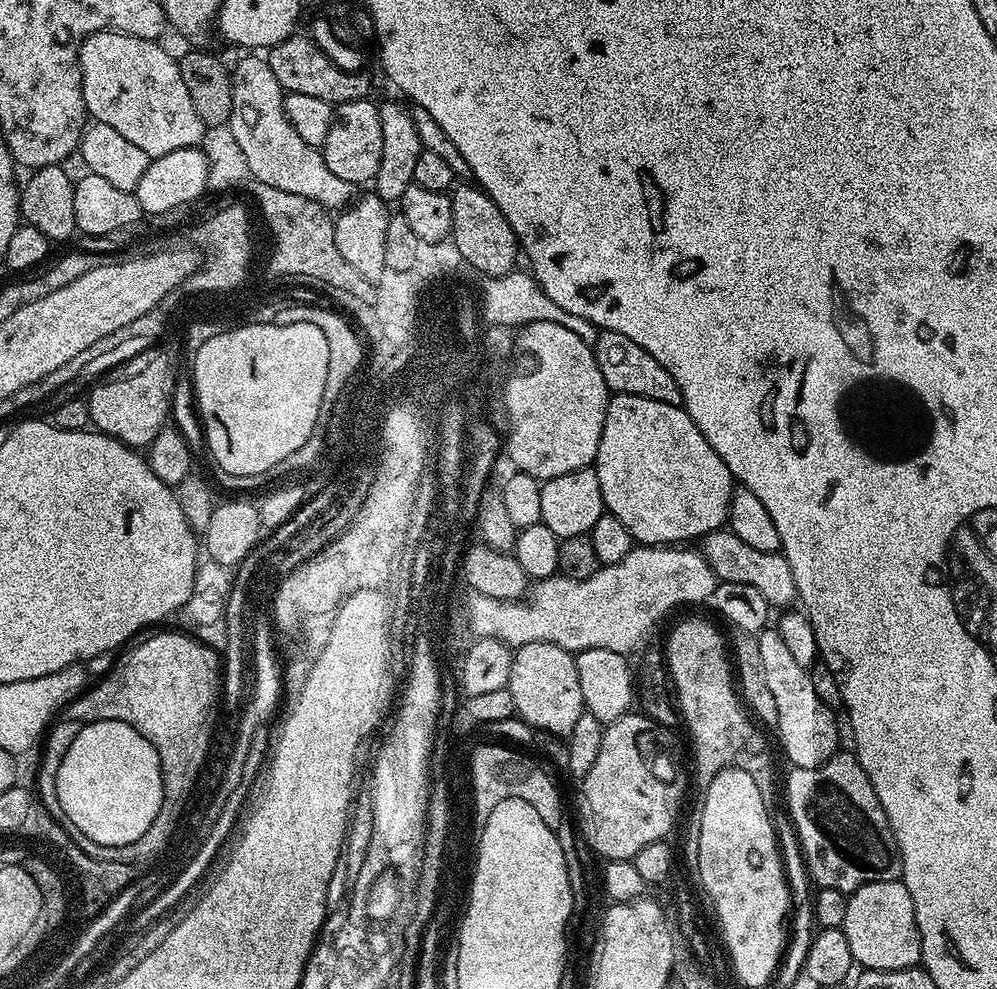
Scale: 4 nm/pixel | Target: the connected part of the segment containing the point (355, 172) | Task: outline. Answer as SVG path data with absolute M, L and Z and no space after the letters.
M371 99L358 102L346 102L335 109L330 134L322 149L326 166L346 178L353 186L375 181L378 174L378 162L382 162L382 122L379 107Z

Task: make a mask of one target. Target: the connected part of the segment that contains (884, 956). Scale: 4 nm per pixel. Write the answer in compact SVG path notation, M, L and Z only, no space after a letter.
M900 880L874 882L851 893L843 929L846 942L850 942L853 961L861 969L897 972L903 968L915 968L921 963L920 931L916 929L914 902L910 898L910 890L906 890Z

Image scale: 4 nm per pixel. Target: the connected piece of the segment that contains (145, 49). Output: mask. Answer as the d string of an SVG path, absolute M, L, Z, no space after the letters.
M96 32L93 36L85 36L80 48L82 94L89 117L97 124L114 126L122 138L134 142L134 146L139 146L141 150L146 150L150 158L170 154L170 150L197 147L206 133L206 125L202 118L198 118L194 102L190 102L186 82L182 82L177 57L172 57L162 45L163 43L154 40L128 36L124 32Z

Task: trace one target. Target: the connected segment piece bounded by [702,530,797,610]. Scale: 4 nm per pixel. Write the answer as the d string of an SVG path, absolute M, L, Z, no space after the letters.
M730 530L712 532L703 537L702 555L707 558L709 566L714 570L717 581L746 582L746 586L754 586L762 593L762 598L776 610L784 610L788 604L797 599L794 586L794 574L790 574L790 562L780 552L754 550L754 546L746 546L742 538L738 538Z

